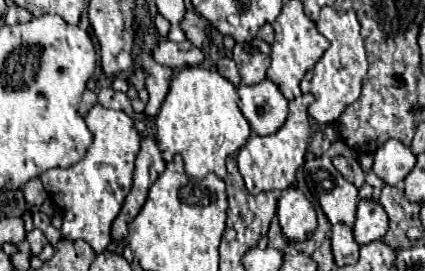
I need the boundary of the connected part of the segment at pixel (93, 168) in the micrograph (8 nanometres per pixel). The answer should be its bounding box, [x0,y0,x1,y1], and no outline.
[40,103,140,253]

